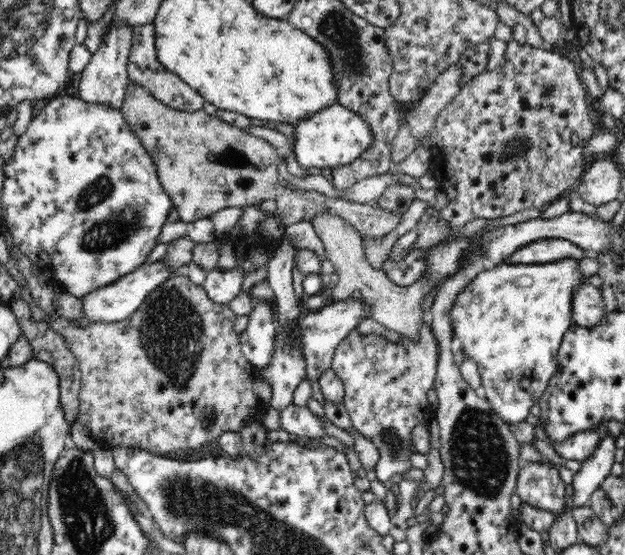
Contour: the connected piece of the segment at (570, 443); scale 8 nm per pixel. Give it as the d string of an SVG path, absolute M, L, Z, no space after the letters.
M581 431L565 440L551 443L552 447L562 455L564 460L587 460L600 443L602 434L599 432Z

